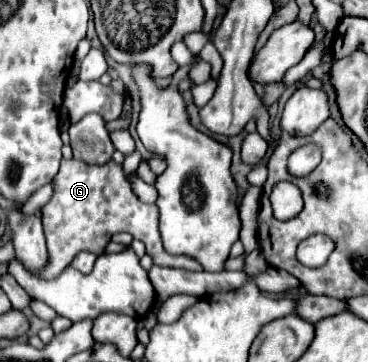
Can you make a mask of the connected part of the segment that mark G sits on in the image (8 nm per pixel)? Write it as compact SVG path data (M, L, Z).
M62 160L60 172L54 178L54 196L42 208L42 226L48 242L50 262L42 270L42 278L56 278L72 258L82 252L102 254L104 246L110 242L112 234L128 232L136 240L142 240L146 254L152 256L158 266L178 266L186 270L202 270L200 262L194 262L190 256L172 256L162 248L158 232L158 208L154 204L144 204L134 194L130 180L124 174L122 164L110 160L108 164L86 164L82 160Z

